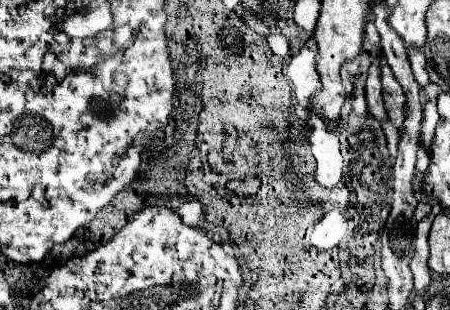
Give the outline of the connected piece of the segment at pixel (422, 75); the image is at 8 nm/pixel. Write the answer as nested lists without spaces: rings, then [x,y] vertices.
[[[408,45],[408,59],[410,59],[410,67],[412,73],[416,77],[418,85],[428,85],[428,71],[426,71],[426,55],[422,55],[414,45]]]

